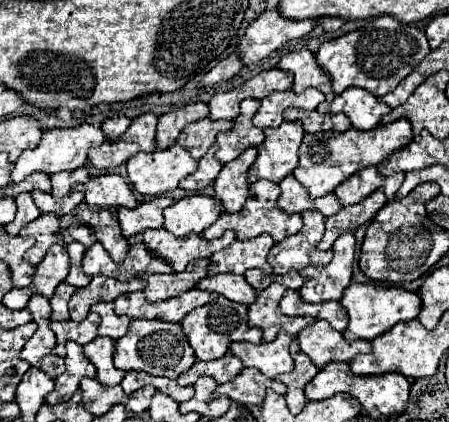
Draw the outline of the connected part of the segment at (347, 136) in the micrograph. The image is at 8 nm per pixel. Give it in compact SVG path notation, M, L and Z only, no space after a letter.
M399 119L391 125L379 125L369 131L347 129L343 133L339 131L321 131L311 135L305 133L303 143L299 147L299 165L295 167L293 177L307 189L311 197L325 197L333 193L335 187L339 187L353 173L371 165L379 165L393 151L399 151L411 141L413 141L413 131L407 119Z

